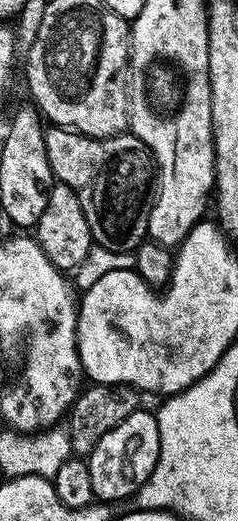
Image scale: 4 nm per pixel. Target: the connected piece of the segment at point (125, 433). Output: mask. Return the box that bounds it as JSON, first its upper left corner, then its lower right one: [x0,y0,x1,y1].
[88,408,160,504]

